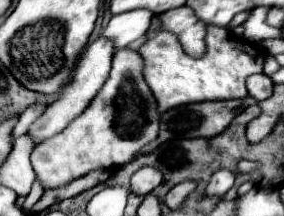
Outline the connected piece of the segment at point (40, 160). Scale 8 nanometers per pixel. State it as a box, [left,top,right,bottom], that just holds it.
[32,49,160,191]

